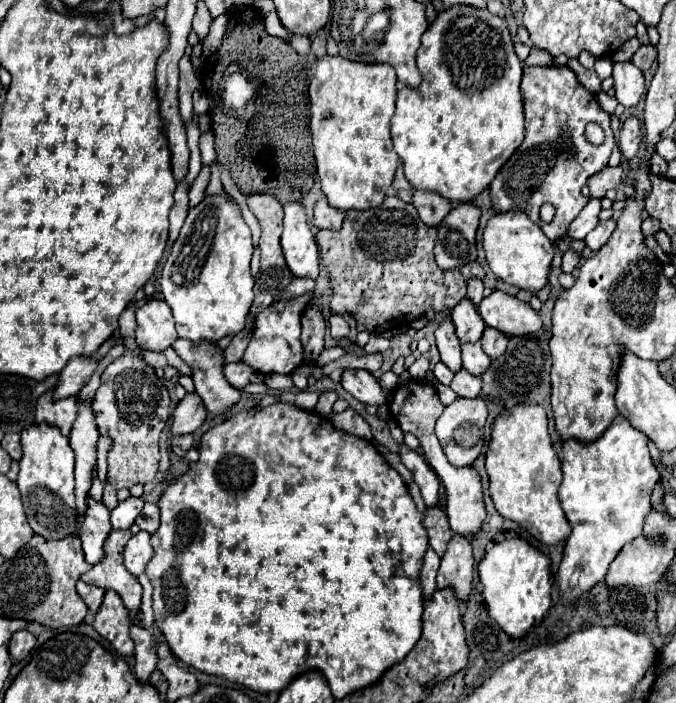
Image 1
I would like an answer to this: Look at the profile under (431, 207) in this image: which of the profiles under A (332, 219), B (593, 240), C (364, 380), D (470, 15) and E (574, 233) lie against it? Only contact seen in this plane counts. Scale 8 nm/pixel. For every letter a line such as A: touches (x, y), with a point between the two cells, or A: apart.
A: apart
B: apart
C: apart
D: touches (436, 194)
E: apart

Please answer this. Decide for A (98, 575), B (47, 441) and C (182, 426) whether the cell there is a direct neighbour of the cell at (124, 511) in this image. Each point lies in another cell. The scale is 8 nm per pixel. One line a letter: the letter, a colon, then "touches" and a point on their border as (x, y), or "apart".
A: touches (121, 529)
B: apart
C: apart

